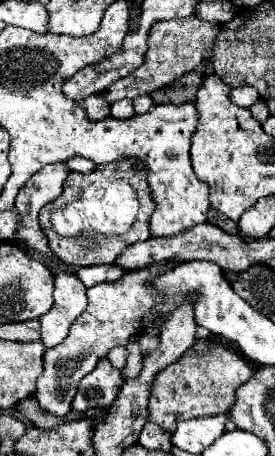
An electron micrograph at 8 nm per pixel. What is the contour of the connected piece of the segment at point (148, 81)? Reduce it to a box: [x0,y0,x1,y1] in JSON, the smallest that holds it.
[102,16,220,104]

